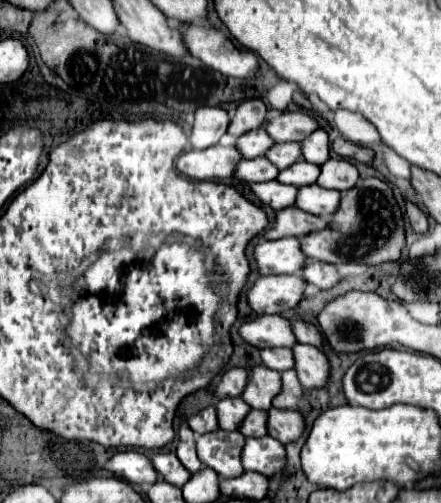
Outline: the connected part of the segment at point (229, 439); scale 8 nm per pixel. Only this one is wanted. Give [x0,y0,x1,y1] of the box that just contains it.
[196,429,246,477]

